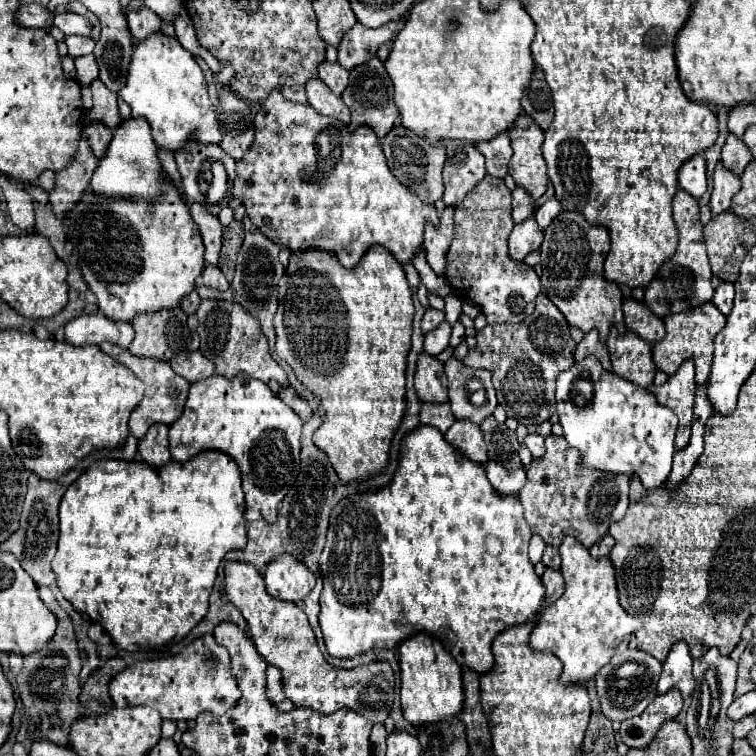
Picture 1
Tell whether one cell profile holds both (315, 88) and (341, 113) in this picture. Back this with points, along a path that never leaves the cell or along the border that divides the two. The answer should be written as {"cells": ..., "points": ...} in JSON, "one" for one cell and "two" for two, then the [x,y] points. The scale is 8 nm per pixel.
{"cells":"one","points":[[329,99]]}

